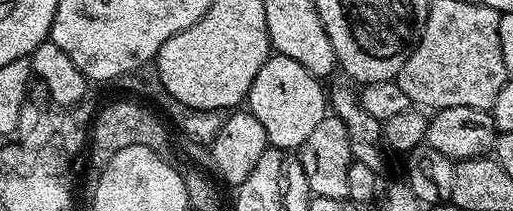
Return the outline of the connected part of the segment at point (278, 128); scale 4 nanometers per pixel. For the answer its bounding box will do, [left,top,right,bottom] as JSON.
[247,55,327,151]

